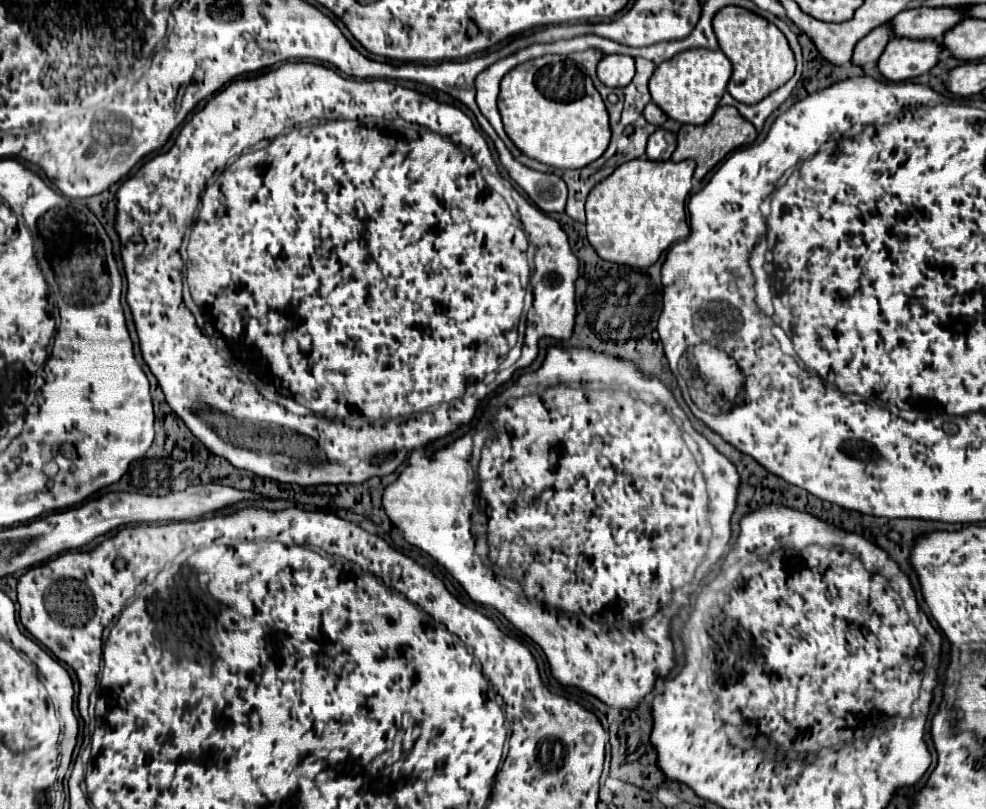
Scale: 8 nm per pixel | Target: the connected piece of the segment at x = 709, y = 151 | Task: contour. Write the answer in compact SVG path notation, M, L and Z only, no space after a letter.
M717 107L715 115L705 123L705 125L681 125L681 129L677 131L677 149L673 153L673 161L681 161L681 159L695 159L697 167L695 167L695 179L703 179L719 161L723 161L731 151L739 149L739 147L747 147L751 143L755 143L757 139L757 131L755 127L743 119L739 115L739 111L735 107Z

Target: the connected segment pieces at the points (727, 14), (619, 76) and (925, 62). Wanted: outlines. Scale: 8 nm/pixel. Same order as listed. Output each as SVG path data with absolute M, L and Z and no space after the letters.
M723 7L713 17L713 29L719 41L719 49L727 55L733 65L733 75L727 91L733 99L741 103L759 103L771 91L787 83L795 73L795 57L789 49L785 35L769 23L765 17L743 9L743 7Z
M605 55L597 65L597 75L607 87L625 87L635 77L635 59L627 55Z
M895 37L879 57L879 71L889 81L907 81L929 73L937 63L943 45L933 39Z

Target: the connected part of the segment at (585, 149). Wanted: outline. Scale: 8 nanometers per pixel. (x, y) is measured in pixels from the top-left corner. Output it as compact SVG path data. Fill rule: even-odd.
M543 55L511 69L501 81L499 113L505 133L523 155L557 169L593 163L611 139L609 113L591 77L563 55Z

